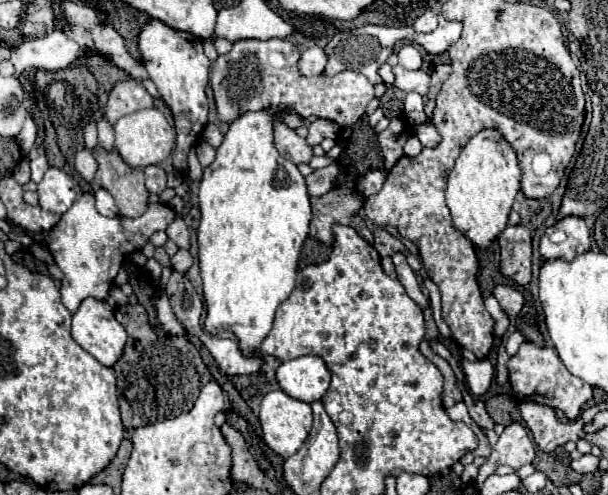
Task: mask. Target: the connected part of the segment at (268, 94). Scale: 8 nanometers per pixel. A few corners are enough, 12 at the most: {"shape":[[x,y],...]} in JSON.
{"shape":[[239,40],[211,68],[219,120],[289,106],[353,126],[359,70],[305,78],[289,40]]}

